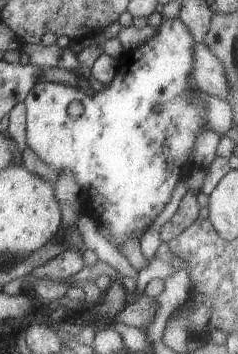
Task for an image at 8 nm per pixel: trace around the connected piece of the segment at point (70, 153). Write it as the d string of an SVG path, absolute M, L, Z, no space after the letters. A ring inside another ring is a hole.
M179 16L177 19L165 18L160 27L158 27L157 34L147 44L134 50L131 55L132 60L122 66L117 75L117 78L110 84L106 85L102 91L95 92L93 96L87 94L85 90L79 86L70 85L67 83L54 83L54 82L39 82L34 86L33 92L27 97L26 103L28 104L28 127L27 127L27 144L38 154L38 157L49 164L50 167L56 168L63 174L64 172L72 171L77 177L77 182L82 186L83 198L85 201L91 200L91 214L99 216L98 224L101 224L110 234L110 240L114 246L122 252L122 248L131 240L137 239L142 242L143 235L148 231L151 225L158 222L158 218L167 210L167 205L170 204L174 197L175 189L178 189L179 183L189 176L194 169L193 165L193 152L197 148L197 140L201 138L201 134L205 134L207 130L213 130L210 123L210 110L209 105L205 99L195 99L200 94L200 89L197 86L194 72L196 69L196 48L198 40L192 33L192 30L183 22ZM80 100L85 106L83 116L78 119L71 118L69 114L69 106ZM153 104L161 104L162 111L154 112Z

